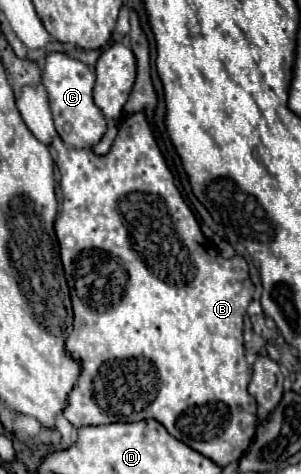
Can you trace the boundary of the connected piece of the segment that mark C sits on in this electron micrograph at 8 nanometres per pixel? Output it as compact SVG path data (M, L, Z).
M51 53L51 55L47 55L47 63L45 63L45 71L43 71L43 85L49 93L49 103L53 109L55 129L57 129L59 137L67 145L77 147L77 149L95 147L107 131L107 121L101 113L101 109L93 101L95 73L77 59L71 59L63 53Z

